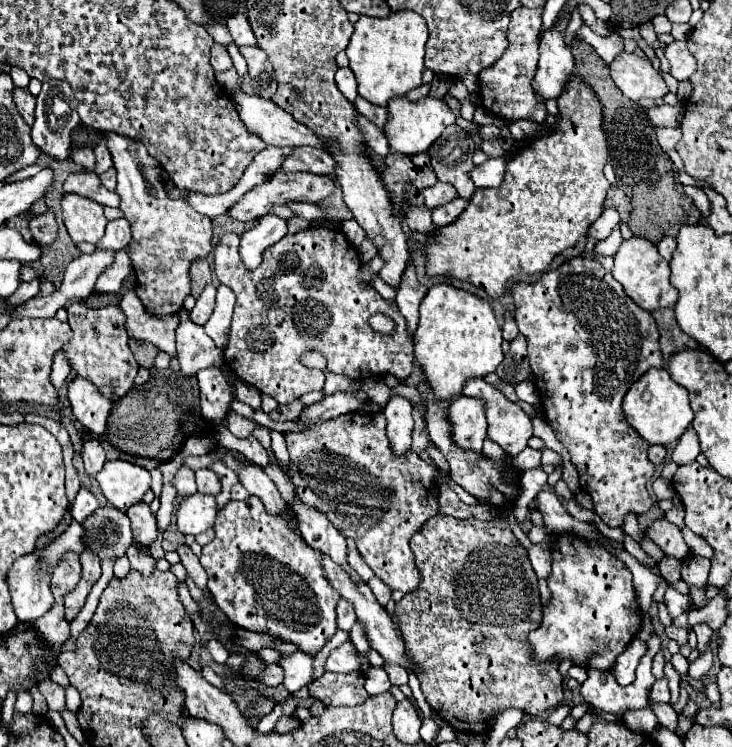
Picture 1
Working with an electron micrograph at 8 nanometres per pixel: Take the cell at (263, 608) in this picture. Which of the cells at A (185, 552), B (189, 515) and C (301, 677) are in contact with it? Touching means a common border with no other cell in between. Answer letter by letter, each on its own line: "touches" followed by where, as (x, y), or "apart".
A: touches (205, 570)
B: touches (215, 519)
C: touches (306, 652)

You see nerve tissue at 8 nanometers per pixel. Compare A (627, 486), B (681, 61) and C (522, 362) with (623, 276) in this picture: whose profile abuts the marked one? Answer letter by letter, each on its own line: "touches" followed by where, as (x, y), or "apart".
A: touches (628, 295)
B: apart
C: apart

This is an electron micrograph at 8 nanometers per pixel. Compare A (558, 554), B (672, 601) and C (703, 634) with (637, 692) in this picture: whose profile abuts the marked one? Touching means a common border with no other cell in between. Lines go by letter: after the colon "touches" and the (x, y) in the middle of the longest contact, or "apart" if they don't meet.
A: touches (599, 670)
B: apart
C: apart

